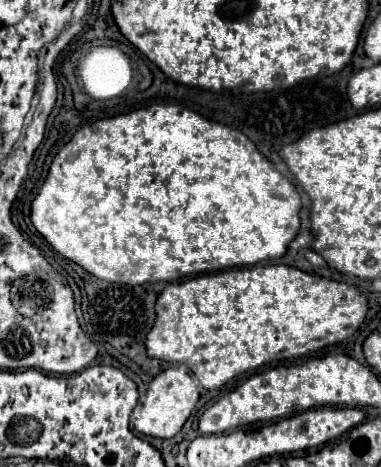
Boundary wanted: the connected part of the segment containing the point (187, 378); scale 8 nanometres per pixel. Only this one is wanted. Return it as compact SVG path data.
M174 366L164 372L160 372L148 386L144 400L138 404L130 417L130 427L139 433L141 437L156 437L170 439L176 436L186 420L190 418L192 410L196 408L196 402L200 398L200 390L194 382L194 374L188 366Z

